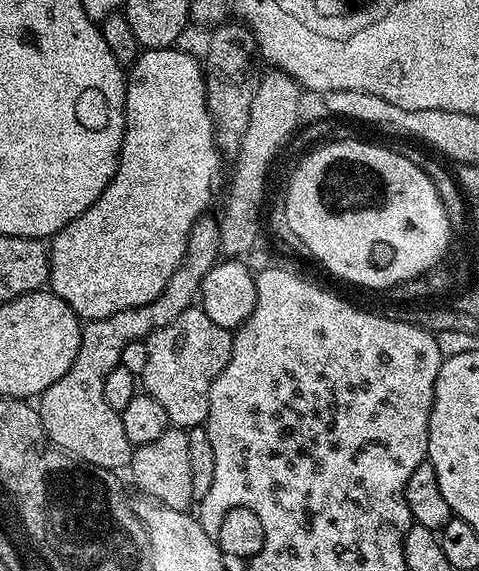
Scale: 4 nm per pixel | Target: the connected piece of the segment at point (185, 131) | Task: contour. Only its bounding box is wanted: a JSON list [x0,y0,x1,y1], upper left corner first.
[48,47,222,322]

